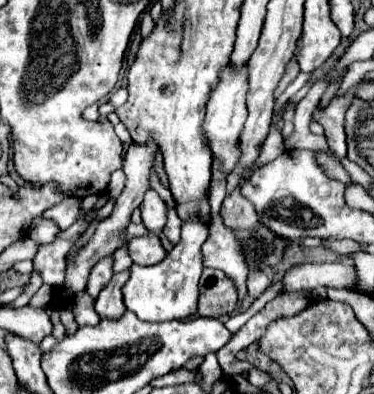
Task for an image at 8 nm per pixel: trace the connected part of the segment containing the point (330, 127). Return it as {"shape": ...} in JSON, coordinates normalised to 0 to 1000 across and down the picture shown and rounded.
{"shape":[[[936,226],[920,246],[898,246],[882,256],[882,266],[866,282],[840,282],[840,302],[866,322],[872,353],[893,393],[925,398],[925,343],[920,343],[920,287],[936,266],[947,226]]]}

